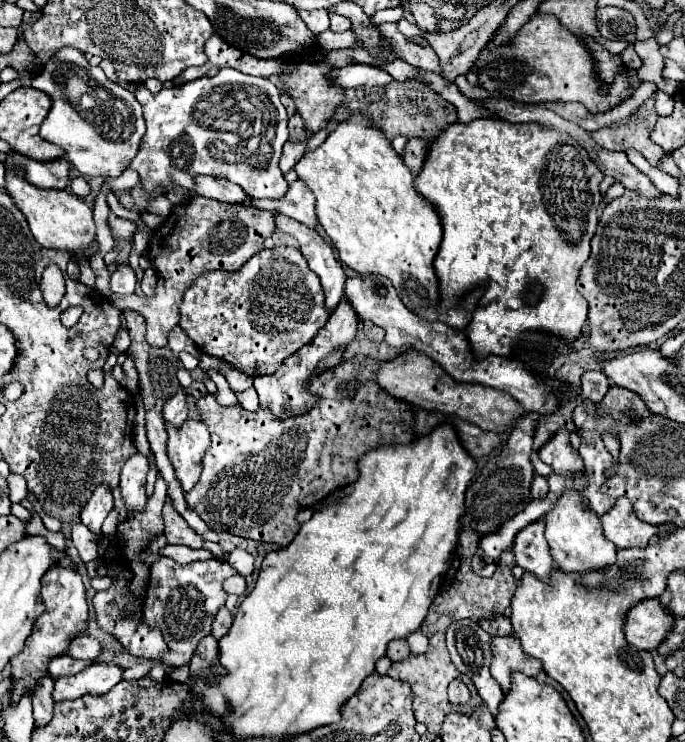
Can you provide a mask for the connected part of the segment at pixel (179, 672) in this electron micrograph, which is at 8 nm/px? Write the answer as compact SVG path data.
M179 666L179 668L171 668L167 672L167 678L173 680L173 682L187 682L187 684L193 684L193 678L189 674L189 666Z

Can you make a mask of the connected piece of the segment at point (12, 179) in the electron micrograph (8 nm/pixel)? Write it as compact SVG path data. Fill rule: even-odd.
M7 170L5 174L5 192L11 194L13 202L17 208L23 212L27 218L29 230L33 238L45 246L45 248L55 248L55 250L71 250L75 264L81 268L81 278L85 284L89 278L89 262L79 260L81 252L87 250L87 246L95 240L95 222L93 222L93 210L75 194L67 190L39 190L33 184L29 184L19 170Z

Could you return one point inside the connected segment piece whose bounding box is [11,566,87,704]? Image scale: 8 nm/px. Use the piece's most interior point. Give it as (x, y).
(63, 592)

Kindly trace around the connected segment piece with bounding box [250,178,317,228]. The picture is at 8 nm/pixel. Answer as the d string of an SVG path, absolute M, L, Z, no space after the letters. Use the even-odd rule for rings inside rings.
M297 178L293 184L289 184L289 192L283 200L271 202L271 200L250 200L250 205L259 209L277 210L297 222L303 222L305 226L315 228L317 216L315 216L315 196L305 186L301 178Z

